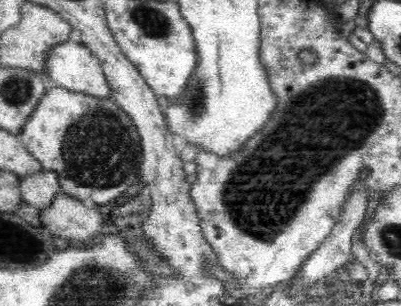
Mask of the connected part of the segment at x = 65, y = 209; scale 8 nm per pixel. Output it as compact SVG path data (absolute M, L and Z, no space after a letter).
M58 195L52 207L40 212L42 225L54 237L70 243L88 243L100 237L106 223L96 207L74 201L67 195Z

